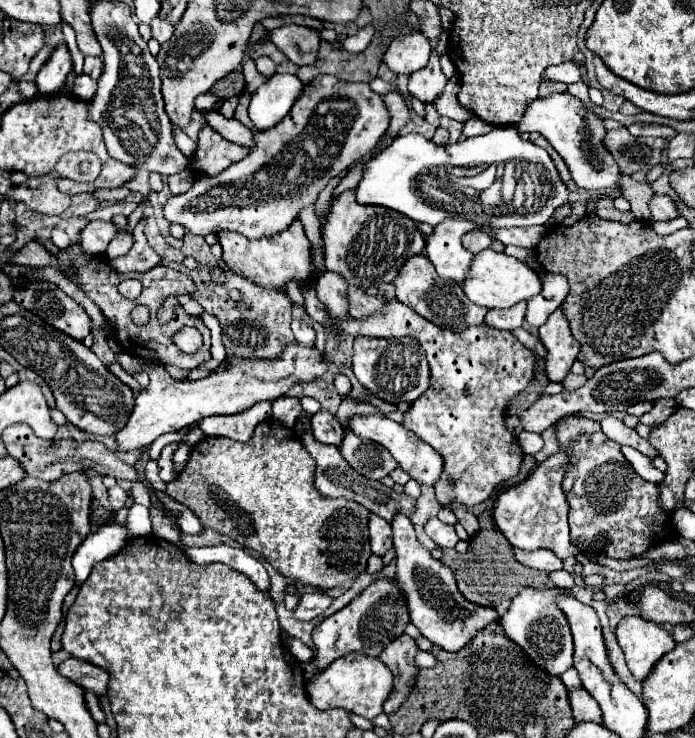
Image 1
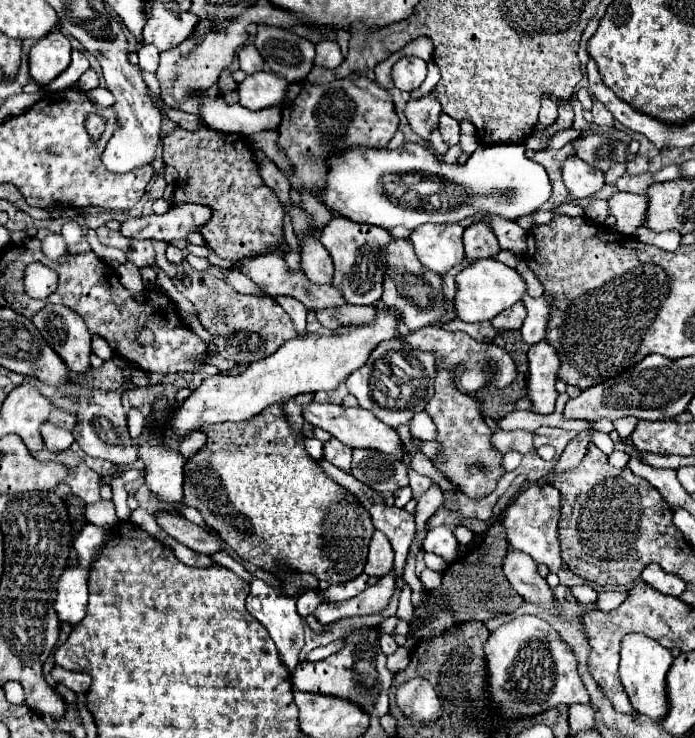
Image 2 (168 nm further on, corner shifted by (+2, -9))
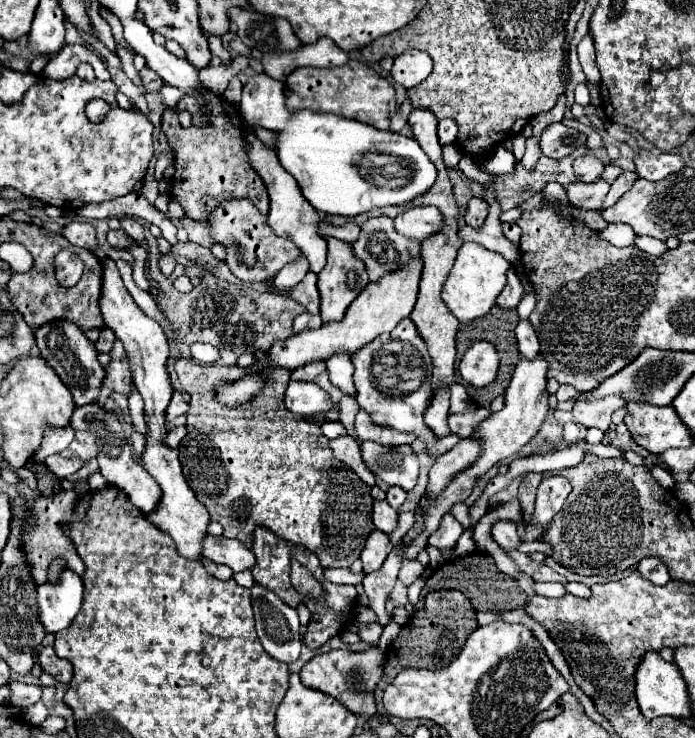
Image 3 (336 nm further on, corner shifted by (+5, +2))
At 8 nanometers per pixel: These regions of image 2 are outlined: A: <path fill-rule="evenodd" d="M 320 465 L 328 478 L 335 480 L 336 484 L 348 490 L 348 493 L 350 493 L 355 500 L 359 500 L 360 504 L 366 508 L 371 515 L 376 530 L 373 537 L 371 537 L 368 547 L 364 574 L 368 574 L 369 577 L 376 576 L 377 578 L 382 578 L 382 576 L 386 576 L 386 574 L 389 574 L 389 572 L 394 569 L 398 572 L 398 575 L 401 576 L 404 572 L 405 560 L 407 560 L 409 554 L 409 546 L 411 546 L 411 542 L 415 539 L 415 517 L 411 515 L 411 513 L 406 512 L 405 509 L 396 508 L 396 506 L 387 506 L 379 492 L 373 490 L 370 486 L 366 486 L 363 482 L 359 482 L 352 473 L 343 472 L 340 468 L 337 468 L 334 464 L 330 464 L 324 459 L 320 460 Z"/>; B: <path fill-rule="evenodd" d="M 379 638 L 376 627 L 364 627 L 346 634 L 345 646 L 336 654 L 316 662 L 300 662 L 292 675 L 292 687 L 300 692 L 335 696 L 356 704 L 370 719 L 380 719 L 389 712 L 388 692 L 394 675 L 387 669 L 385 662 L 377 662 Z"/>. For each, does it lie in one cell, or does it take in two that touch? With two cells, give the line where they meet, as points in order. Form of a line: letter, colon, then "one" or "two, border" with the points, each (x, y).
A: two, border (376, 530), (378, 529), (386, 537), (391, 546), (394, 568)
B: one

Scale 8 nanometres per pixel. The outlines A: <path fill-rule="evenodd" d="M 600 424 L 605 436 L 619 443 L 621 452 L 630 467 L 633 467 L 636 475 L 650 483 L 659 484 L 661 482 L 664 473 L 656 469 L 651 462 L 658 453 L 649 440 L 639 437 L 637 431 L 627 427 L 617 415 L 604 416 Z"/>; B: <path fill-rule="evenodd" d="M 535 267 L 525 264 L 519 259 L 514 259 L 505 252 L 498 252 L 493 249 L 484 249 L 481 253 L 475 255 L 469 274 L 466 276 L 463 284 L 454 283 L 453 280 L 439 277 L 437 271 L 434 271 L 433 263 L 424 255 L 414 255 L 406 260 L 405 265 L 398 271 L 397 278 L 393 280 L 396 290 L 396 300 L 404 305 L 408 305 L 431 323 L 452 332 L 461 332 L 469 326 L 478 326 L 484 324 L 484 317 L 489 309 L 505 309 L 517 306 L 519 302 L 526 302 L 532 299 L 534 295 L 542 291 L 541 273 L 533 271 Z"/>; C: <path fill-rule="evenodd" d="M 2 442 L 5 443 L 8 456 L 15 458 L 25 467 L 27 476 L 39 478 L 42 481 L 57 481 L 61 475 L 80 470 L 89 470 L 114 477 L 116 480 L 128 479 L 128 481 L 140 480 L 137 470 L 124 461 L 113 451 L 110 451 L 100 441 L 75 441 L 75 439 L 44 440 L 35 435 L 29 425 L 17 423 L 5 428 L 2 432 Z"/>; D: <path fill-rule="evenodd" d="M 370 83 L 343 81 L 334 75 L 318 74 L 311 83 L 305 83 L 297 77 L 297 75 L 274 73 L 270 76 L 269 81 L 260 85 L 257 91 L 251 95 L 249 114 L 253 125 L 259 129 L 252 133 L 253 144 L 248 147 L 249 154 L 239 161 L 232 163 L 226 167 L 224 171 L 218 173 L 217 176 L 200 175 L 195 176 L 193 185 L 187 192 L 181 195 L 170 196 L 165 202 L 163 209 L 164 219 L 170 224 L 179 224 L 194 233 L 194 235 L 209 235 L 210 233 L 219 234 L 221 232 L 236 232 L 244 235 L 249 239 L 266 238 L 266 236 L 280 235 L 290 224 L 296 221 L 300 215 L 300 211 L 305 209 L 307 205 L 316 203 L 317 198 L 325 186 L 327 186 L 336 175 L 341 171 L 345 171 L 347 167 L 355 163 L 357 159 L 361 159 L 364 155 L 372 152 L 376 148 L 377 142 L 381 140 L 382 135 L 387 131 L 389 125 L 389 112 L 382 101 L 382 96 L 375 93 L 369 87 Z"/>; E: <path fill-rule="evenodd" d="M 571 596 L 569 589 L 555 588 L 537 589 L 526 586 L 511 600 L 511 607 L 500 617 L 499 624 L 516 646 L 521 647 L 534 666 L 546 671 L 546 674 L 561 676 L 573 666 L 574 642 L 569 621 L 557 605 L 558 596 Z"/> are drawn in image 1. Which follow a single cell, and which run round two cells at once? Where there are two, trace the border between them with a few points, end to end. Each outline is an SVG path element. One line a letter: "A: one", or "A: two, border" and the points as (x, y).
A: two, border (620, 446), (628, 444), (636, 447), (651, 458)
B: two, border (462, 284), (462, 290), (469, 298), (478, 305), (485, 306), (488, 309)
C: one
D: two, border (305, 85), (290, 109), (275, 124), (259, 130)
E: one

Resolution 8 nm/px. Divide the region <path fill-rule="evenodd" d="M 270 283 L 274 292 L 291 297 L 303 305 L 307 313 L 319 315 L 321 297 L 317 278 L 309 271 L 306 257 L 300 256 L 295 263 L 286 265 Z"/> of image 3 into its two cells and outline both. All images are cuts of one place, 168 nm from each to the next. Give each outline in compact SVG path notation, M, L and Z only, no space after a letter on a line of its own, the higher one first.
M300 256L300 259L293 264L286 265L274 280L271 280L273 291L284 295L284 297L291 297L291 291L296 288L296 285L302 281L306 273L309 271L309 263L306 257Z
M308 271L296 288L291 291L291 298L303 305L307 313L319 315L321 297L317 286L316 274Z

